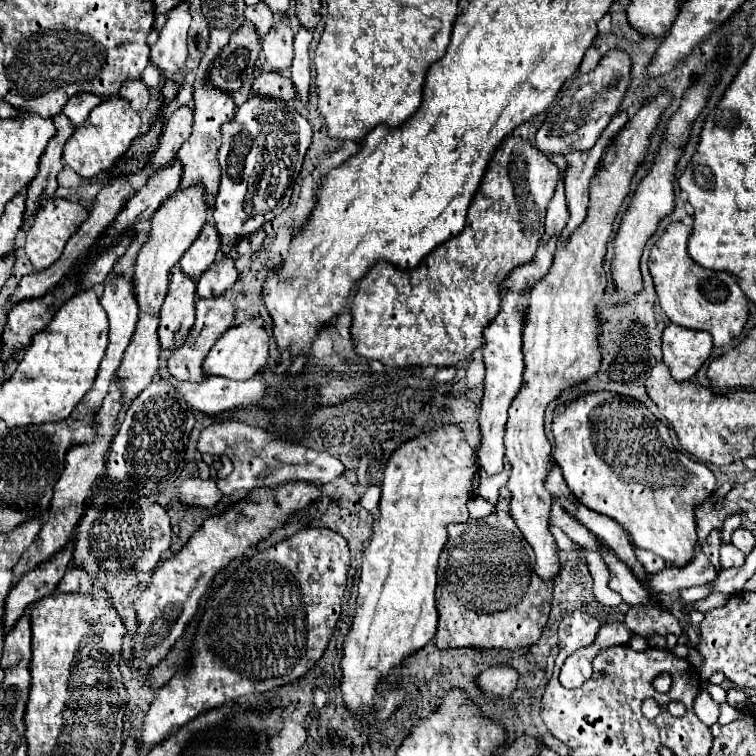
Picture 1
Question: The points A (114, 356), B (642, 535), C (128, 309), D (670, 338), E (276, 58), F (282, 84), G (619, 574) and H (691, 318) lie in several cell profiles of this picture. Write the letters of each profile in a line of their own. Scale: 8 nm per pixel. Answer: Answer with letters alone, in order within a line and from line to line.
A C
B
D
E
F
G
H

